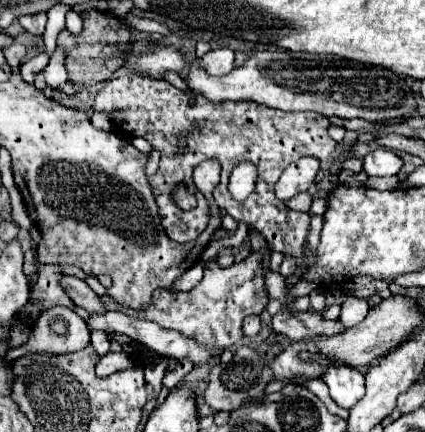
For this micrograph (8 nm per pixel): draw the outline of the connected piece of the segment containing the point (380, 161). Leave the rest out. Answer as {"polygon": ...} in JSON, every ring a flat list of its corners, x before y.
{"polygon":[[375,149,363,159,363,169,367,175,391,177,397,175,403,167,401,157,391,149]]}

